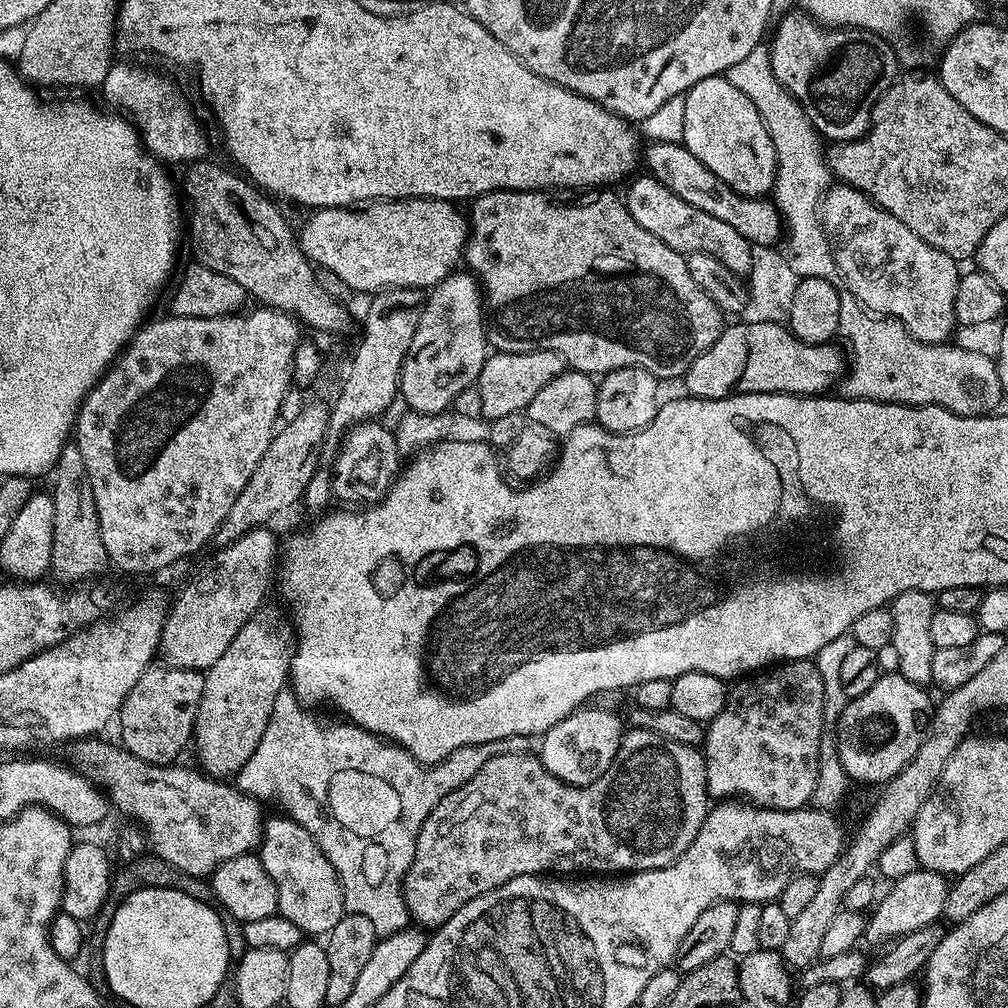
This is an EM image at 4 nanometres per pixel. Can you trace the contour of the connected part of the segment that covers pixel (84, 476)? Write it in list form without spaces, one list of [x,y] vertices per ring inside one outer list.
[[[75,442],[65,444],[51,480],[50,495],[54,502],[51,575],[56,575],[60,580],[72,580],[68,582],[88,582],[91,576],[98,575],[104,567],[107,569],[110,561],[106,554],[106,546],[102,546],[98,506],[94,502],[94,490],[90,486],[86,462],[82,458],[82,450]]]

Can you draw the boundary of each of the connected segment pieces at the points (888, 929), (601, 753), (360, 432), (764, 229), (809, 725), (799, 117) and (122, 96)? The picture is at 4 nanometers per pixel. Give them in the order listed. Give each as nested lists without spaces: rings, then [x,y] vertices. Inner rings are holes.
[[[917,868],[905,878],[893,881],[890,890],[876,902],[871,914],[867,917],[864,929],[864,940],[867,944],[889,943],[891,940],[900,939],[915,930],[928,928],[937,923],[944,913],[948,902],[950,884],[947,877],[938,872],[926,871]]]
[[[592,707],[577,708],[575,712],[562,718],[562,722],[555,724],[549,732],[543,733],[538,740],[540,743],[538,755],[544,769],[554,774],[554,778],[579,788],[584,788],[590,782],[602,778],[602,774],[610,770],[622,739],[619,718],[604,708]]]
[[[379,419],[365,420],[345,435],[336,456],[336,472],[331,473],[332,495],[344,506],[371,506],[384,499],[402,471],[402,457],[396,445],[396,433],[380,424]]]
[[[658,142],[649,143],[647,147],[642,152],[643,167],[644,164],[648,167],[645,168],[647,175],[662,182],[662,186],[674,190],[674,194],[678,194],[682,202],[690,202],[690,206],[698,206],[698,210],[705,214],[711,214],[712,217],[734,226],[734,230],[738,230],[738,234],[742,234],[742,238],[751,241],[753,245],[775,245],[781,239],[785,229],[784,221],[780,209],[771,199],[743,196],[730,190],[730,186],[726,186],[726,182],[722,182],[718,174],[706,170],[706,166],[702,166],[702,162],[698,162],[698,158],[694,158],[694,154],[690,154],[683,143]]]
[[[811,659],[781,662],[767,670],[737,679],[731,685],[724,709],[708,721],[704,733],[702,751],[709,797],[743,798],[759,808],[774,810],[805,807],[816,789],[820,739],[825,731],[824,687]]]
[[[761,46],[750,50],[746,58],[740,59],[735,66],[730,66],[726,75],[730,86],[738,86],[738,90],[742,90],[742,94],[746,94],[750,102],[754,102],[770,134],[770,142],[774,142],[776,155],[774,196],[804,198],[804,210],[820,212],[820,201],[824,199],[824,193],[828,191],[834,180],[828,170],[822,148],[820,152],[822,137],[810,122],[808,115],[804,113],[804,107],[788,93],[782,82],[778,82],[778,78],[774,78],[767,47]]]
[[[113,63],[102,85],[104,100],[109,109],[119,110],[131,120],[140,133],[145,148],[161,162],[169,165],[187,165],[193,161],[203,161],[209,154],[208,136],[196,117],[196,112],[184,101],[184,96],[176,88],[171,88],[164,80],[135,68],[132,64]]]

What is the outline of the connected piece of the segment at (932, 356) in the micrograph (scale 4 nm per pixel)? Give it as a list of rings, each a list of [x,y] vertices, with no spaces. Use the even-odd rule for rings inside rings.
[[[845,284],[836,289],[842,301],[840,332],[848,335],[847,347],[850,349],[850,363],[839,385],[841,397],[849,400],[877,400],[883,404],[909,404],[915,408],[933,404],[959,416],[993,415],[999,409],[996,407],[1006,400],[1002,382],[998,378],[995,359],[989,353],[987,356],[986,353],[975,352],[972,348],[959,348],[956,342],[923,344],[909,334],[900,320],[877,316],[869,312]]]

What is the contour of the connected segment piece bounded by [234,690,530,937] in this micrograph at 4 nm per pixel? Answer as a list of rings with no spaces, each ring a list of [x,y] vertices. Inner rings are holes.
[[[280,692],[274,701],[274,710],[270,710],[270,722],[266,722],[266,730],[258,746],[254,746],[254,754],[250,754],[246,766],[236,773],[234,783],[241,792],[255,796],[261,802],[276,796],[286,815],[307,830],[314,842],[318,842],[322,854],[330,858],[344,891],[345,909],[362,914],[362,918],[370,918],[376,933],[381,937],[389,936],[410,924],[404,901],[404,876],[410,870],[416,839],[428,815],[442,798],[446,798],[446,794],[458,790],[470,778],[474,778],[474,774],[478,774],[478,770],[482,770],[490,758],[511,752],[527,753],[529,737],[511,736],[489,744],[462,746],[462,750],[454,750],[454,754],[442,762],[429,766],[421,764],[399,744],[383,736],[375,736],[357,724],[339,722],[323,728],[307,711],[311,712],[295,692]]]

